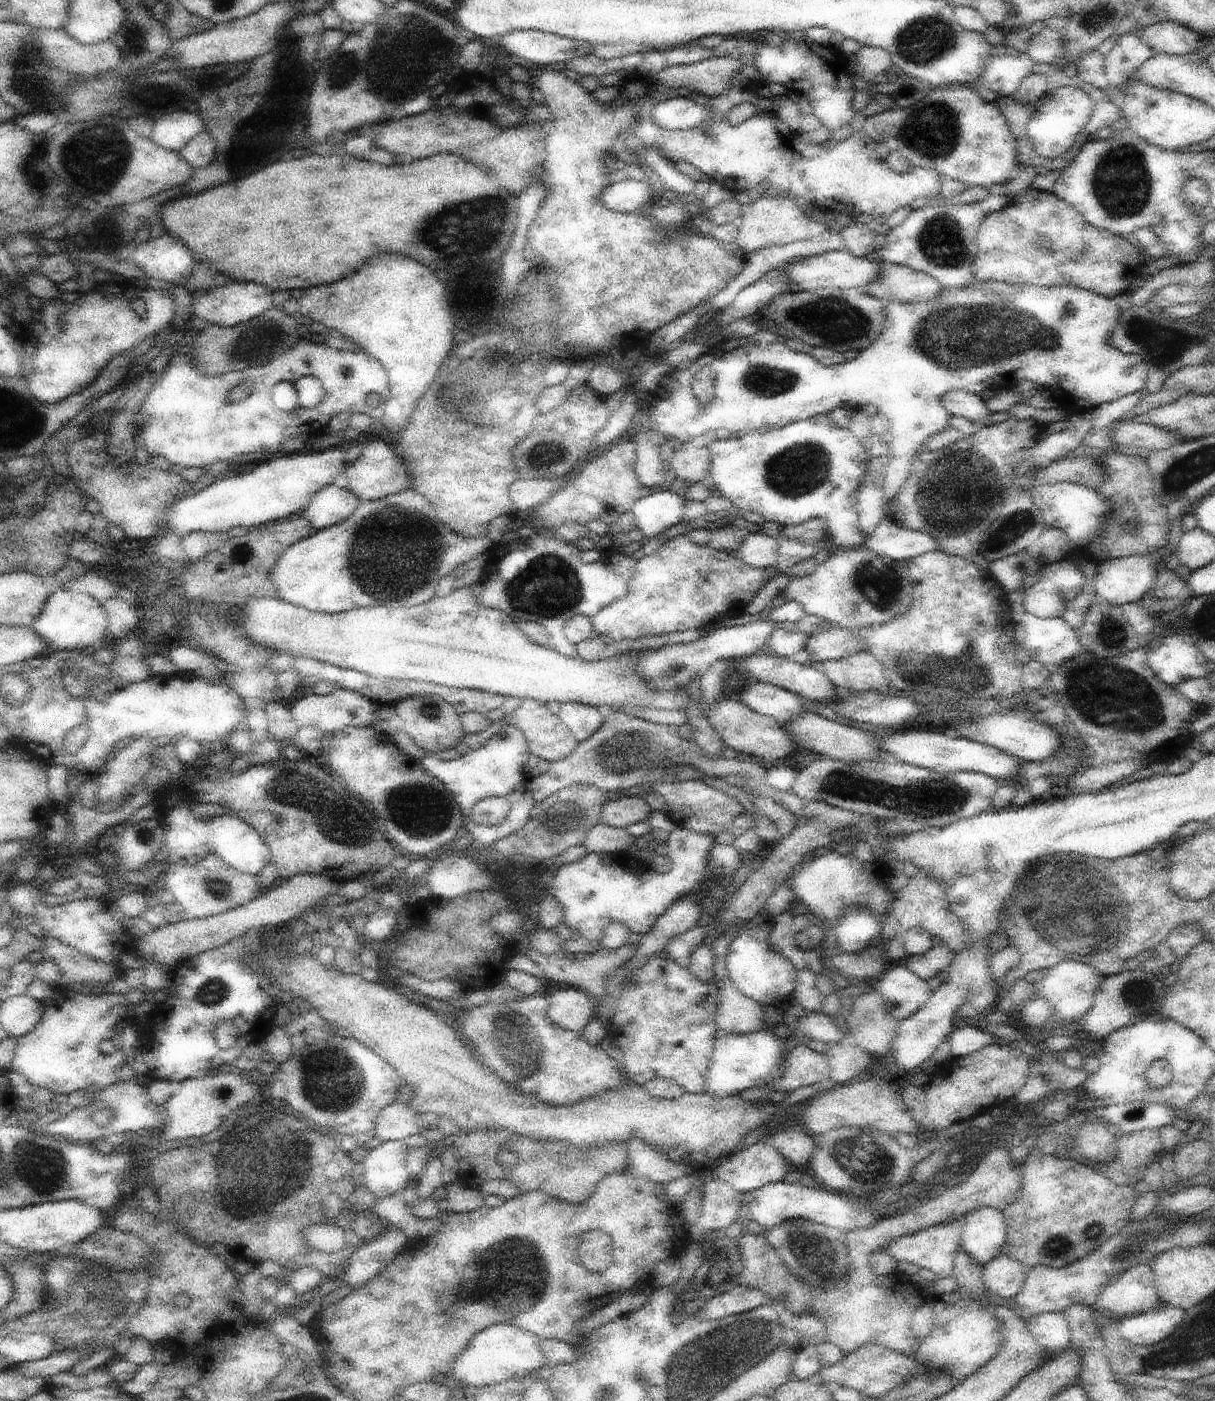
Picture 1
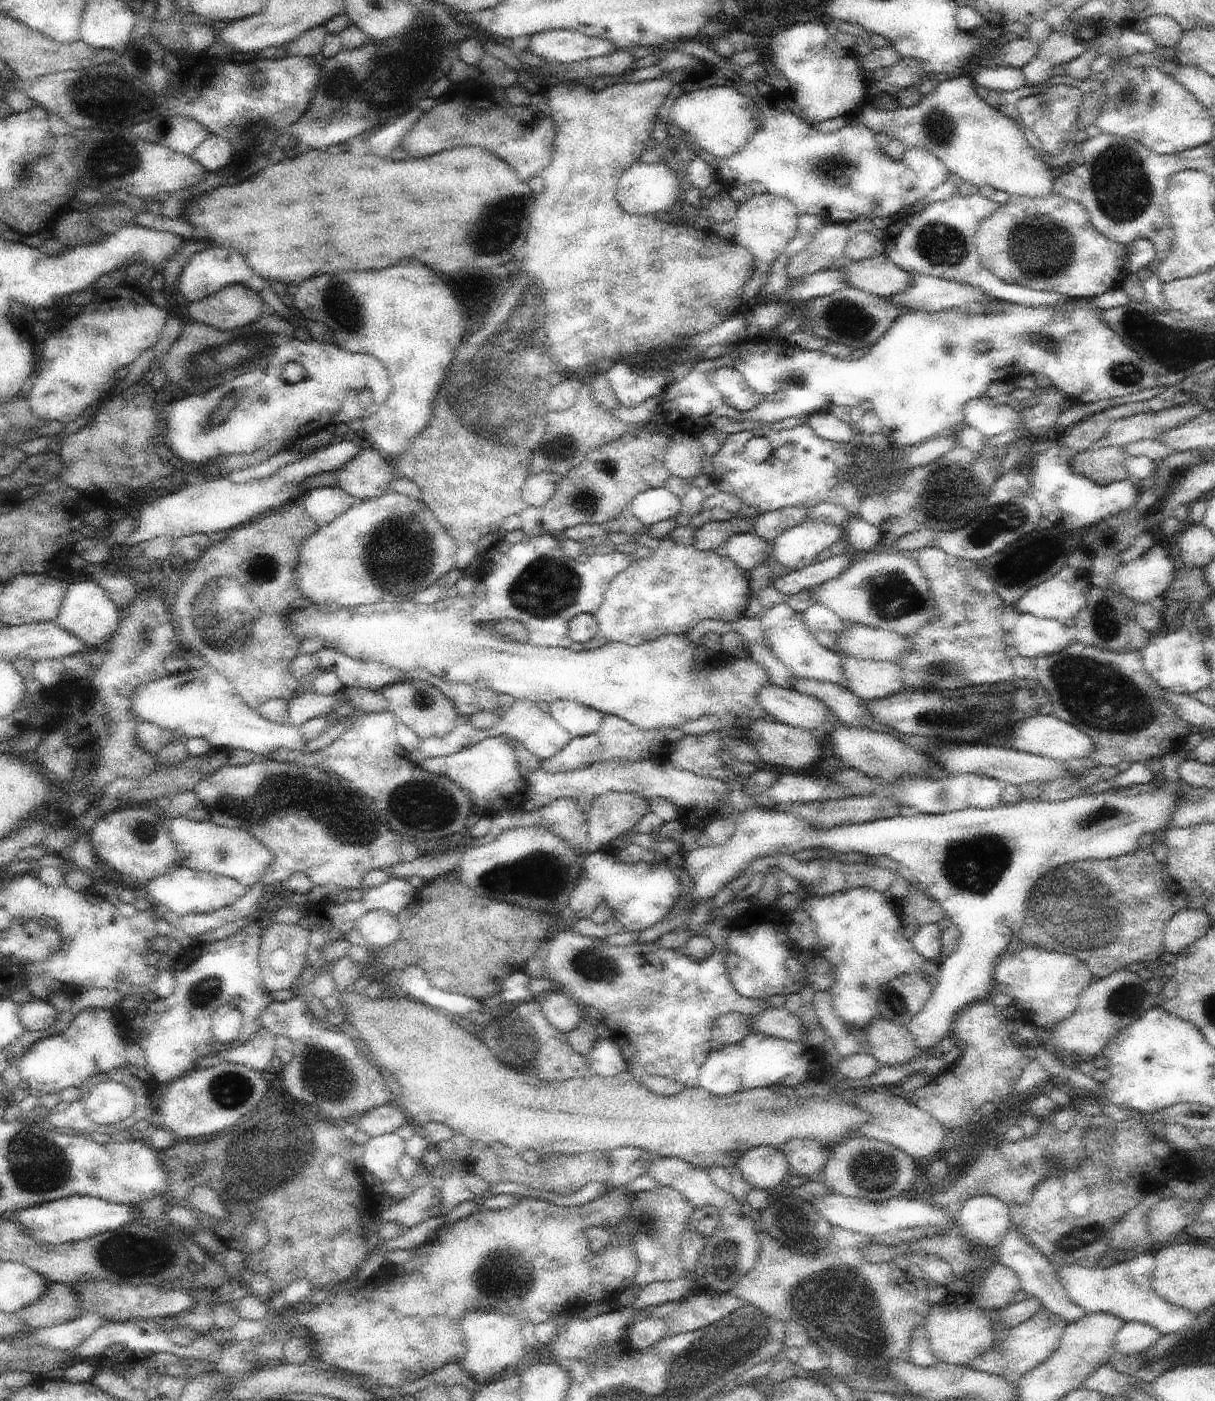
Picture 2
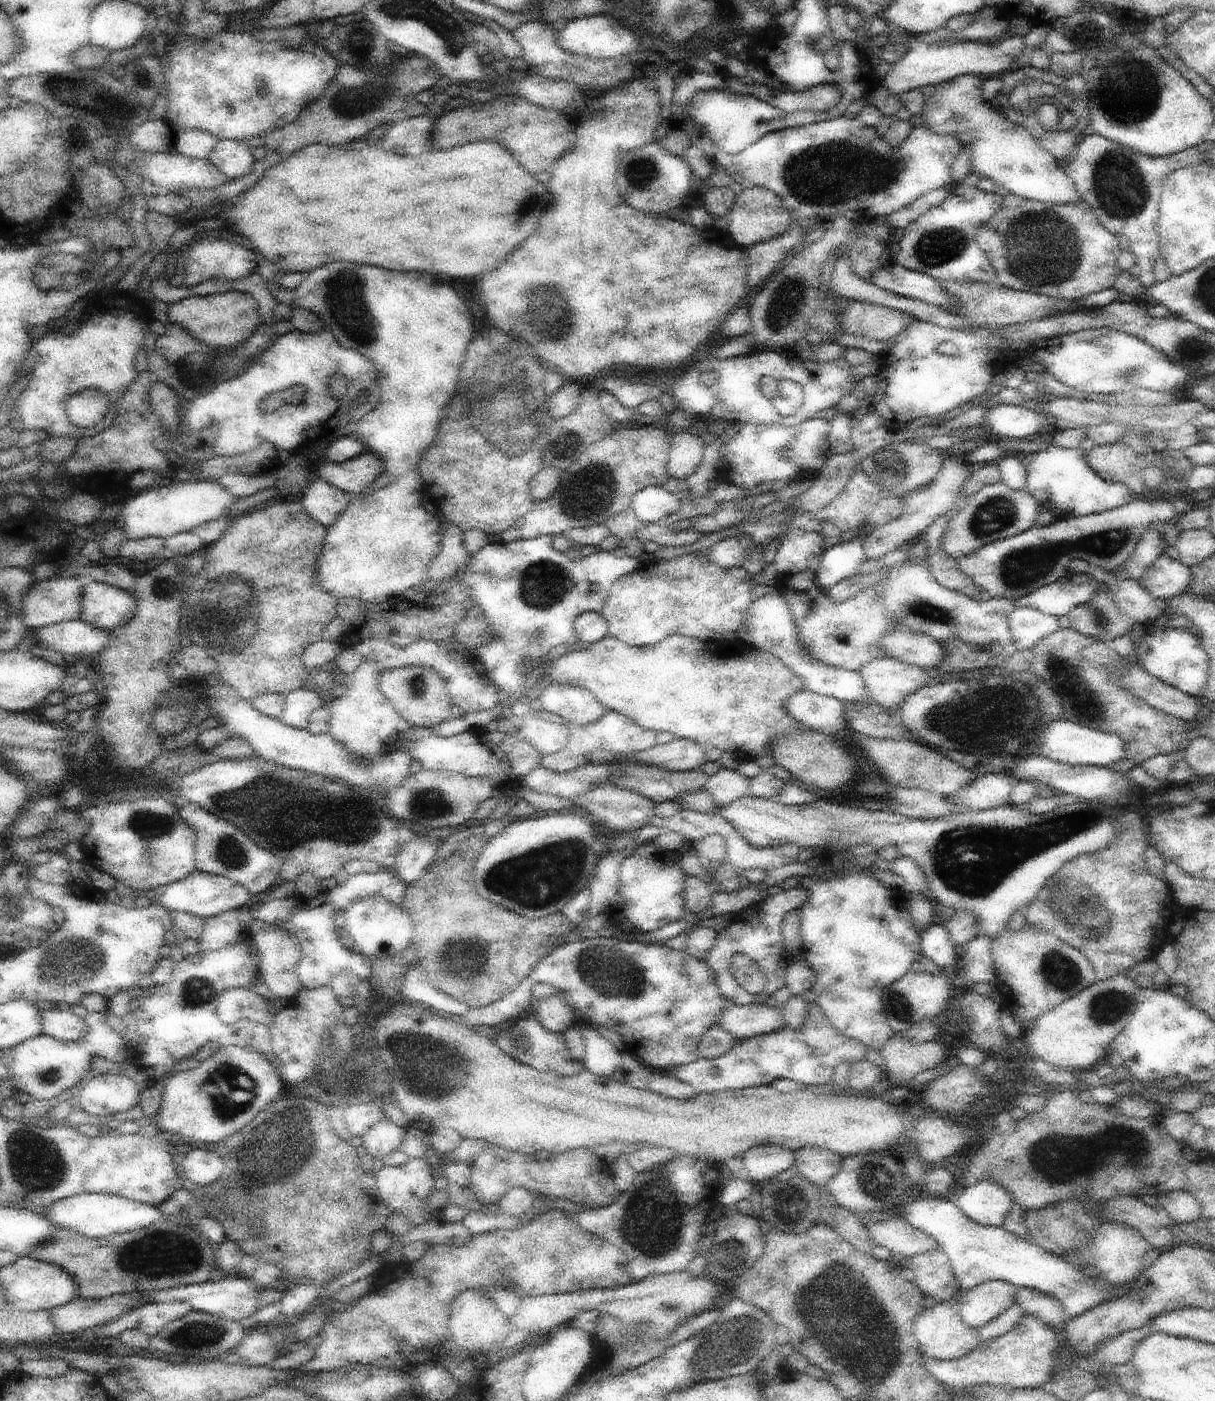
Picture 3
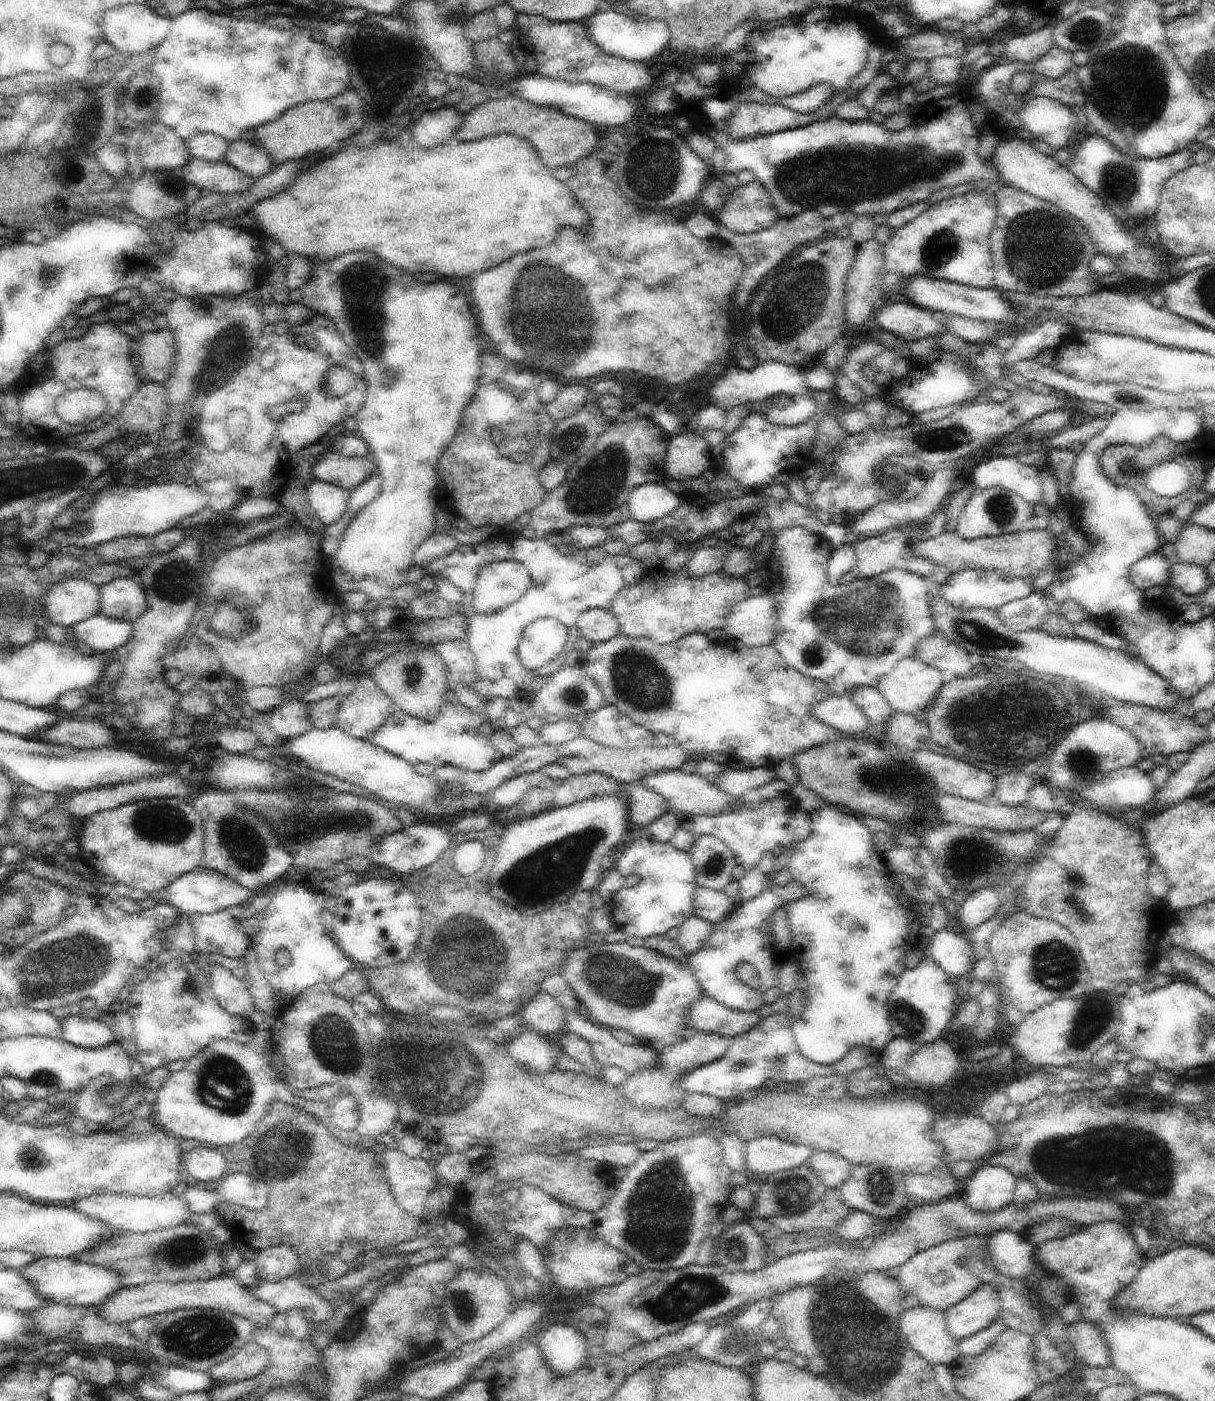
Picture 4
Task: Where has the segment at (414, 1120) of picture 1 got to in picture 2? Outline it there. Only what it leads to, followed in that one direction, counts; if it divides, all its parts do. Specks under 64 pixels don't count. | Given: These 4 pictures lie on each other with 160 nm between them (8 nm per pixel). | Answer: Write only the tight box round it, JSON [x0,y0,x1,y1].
[357,1102,411,1137]

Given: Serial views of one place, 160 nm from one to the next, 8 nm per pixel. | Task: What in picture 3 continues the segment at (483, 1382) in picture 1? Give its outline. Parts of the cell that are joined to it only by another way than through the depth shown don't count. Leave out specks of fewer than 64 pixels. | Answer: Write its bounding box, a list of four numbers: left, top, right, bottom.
[449,1290,510,1358]

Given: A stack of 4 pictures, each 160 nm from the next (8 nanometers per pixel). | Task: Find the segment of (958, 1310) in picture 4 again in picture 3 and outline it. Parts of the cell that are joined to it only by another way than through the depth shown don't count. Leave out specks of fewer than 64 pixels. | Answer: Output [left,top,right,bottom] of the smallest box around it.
[960,1279,1017,1329]

